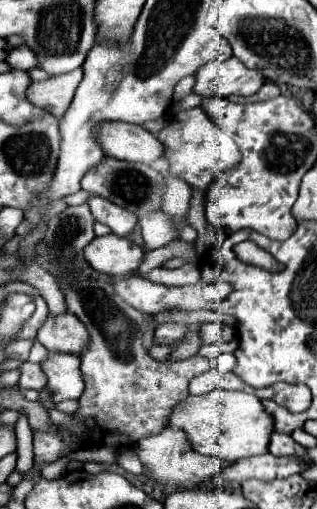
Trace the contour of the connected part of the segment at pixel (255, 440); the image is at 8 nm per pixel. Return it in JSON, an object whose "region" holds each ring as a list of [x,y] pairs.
{"region":[[[211,390],[201,396],[189,396],[189,400],[183,400],[177,408],[173,408],[167,426],[183,430],[191,448],[199,454],[235,462],[245,456],[257,456],[267,452],[269,436],[273,432],[273,418],[263,412],[259,398],[253,394]]]}

